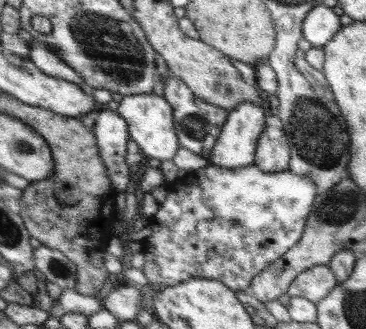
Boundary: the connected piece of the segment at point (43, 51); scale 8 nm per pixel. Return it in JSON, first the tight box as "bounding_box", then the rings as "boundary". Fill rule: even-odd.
{"bounding_box":[29,40,90,92],"boundary":[[[33,40],[30,44],[29,60],[32,64],[36,64],[36,68],[39,68],[49,76],[71,81],[72,84],[78,85],[84,90],[84,92],[90,91],[83,83],[82,78],[66,65],[62,60],[59,60],[50,50],[44,42]]]}

